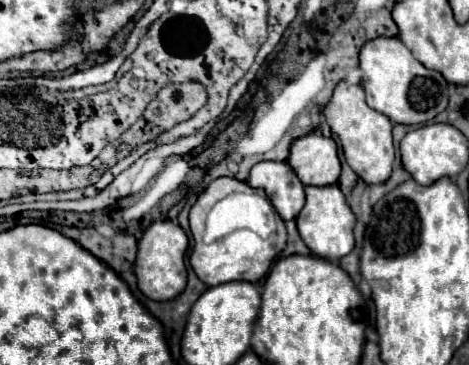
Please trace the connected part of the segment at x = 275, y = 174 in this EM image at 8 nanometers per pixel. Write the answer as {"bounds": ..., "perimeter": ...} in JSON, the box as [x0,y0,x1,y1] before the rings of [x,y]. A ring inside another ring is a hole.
{"bounds":[247,161,305,219],"perimeter":[[[261,161],[251,169],[247,183],[257,189],[265,189],[273,207],[281,215],[281,219],[295,219],[305,205],[303,183],[297,179],[295,171],[289,163],[279,161]]]}

